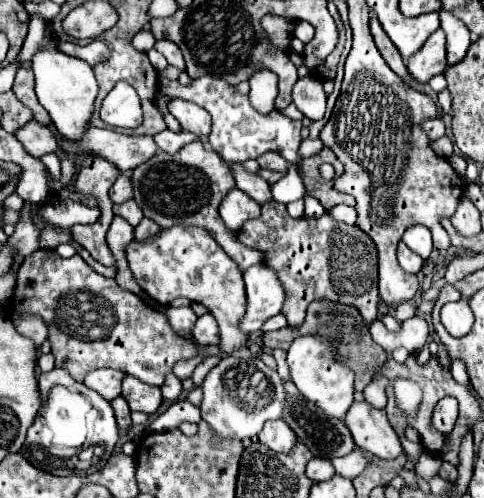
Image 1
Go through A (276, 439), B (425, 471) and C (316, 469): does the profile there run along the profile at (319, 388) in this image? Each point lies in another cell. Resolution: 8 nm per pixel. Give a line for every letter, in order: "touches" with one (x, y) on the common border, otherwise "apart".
A: apart
B: apart
C: apart

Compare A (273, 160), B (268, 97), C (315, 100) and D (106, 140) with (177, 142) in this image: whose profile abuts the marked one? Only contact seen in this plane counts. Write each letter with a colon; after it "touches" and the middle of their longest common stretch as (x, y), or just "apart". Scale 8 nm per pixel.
A: apart
B: apart
C: apart
D: touches (156, 143)

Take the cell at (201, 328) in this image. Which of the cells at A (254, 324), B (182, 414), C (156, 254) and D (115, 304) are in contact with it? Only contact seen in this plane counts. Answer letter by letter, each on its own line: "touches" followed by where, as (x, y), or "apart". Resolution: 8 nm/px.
A: apart
B: apart
C: touches (217, 325)
D: touches (197, 342)

